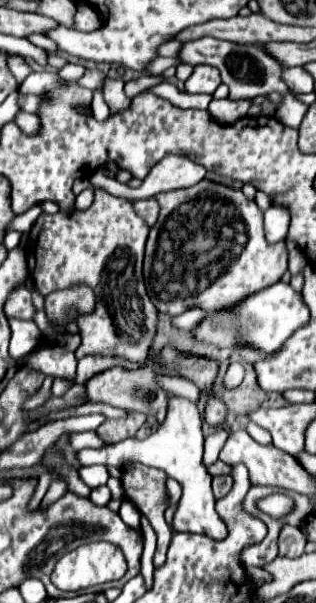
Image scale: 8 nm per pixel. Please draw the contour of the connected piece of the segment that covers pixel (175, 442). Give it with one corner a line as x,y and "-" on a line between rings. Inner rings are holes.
170,396
168,398
168,414
162,426
150,434
144,440
122,440
112,446
106,446
102,450
80,450
78,460
82,466
88,464
110,464
116,468
122,468
128,460
142,462
144,466
154,466
164,470
170,478
178,480
184,494
180,498
172,528
174,532
192,532
192,534
204,534
212,540
224,540
228,536
228,528
224,520
214,510
214,494
212,494
212,478
206,472
206,466
202,464
202,450
204,450
204,436
202,436
202,416
198,412
196,404
186,404
186,398

